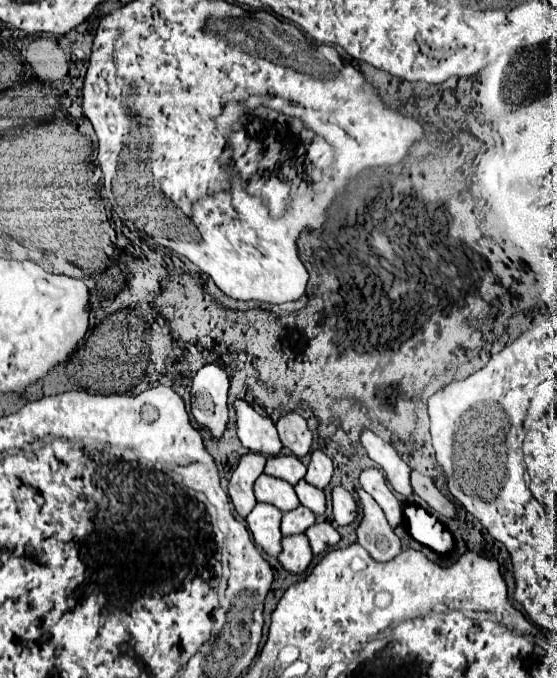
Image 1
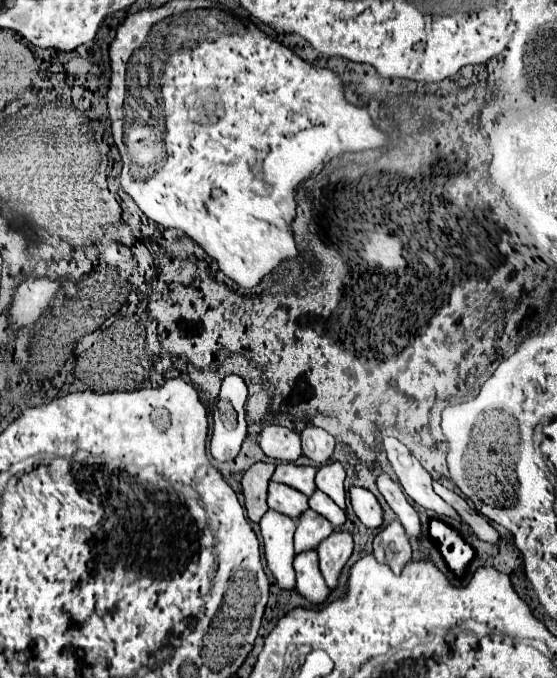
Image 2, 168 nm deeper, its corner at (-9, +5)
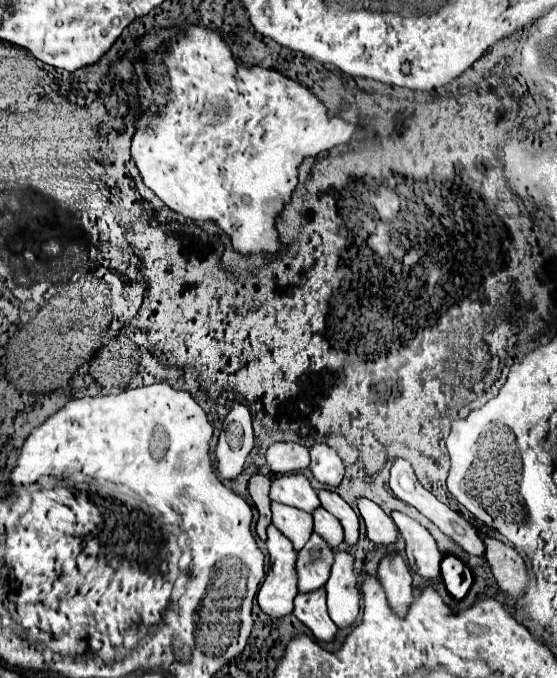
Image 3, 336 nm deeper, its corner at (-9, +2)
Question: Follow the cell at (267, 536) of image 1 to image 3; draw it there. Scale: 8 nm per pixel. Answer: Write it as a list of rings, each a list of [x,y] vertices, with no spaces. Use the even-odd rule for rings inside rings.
[[[274,524],[266,530],[266,550],[270,558],[270,570],[258,590],[258,604],[270,618],[282,618],[292,612],[296,588],[296,550]]]

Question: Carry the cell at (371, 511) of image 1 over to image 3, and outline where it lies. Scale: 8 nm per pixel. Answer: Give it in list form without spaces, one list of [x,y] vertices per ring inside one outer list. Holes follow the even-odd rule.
[[[388,552],[378,564],[378,578],[386,590],[390,606],[404,614],[412,602],[412,576],[402,554]]]

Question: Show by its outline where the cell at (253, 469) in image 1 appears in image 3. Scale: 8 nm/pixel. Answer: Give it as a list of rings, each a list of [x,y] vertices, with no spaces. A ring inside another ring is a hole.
[[[254,474],[248,482],[248,492],[250,498],[256,504],[258,510],[258,522],[256,522],[256,534],[260,536],[260,540],[266,540],[266,526],[270,524],[270,476],[262,476],[262,474]]]

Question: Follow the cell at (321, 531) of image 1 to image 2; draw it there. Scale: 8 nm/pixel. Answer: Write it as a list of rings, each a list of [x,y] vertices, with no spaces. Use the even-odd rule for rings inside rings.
[[[336,531],[324,543],[320,543],[318,547],[320,571],[330,589],[338,587],[338,577],[342,573],[342,567],[350,559],[352,551],[354,551],[354,541],[352,535],[346,531]]]

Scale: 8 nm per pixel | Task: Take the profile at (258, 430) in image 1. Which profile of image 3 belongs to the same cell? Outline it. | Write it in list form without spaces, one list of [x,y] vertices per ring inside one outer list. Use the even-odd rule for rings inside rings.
[[[274,442],[266,450],[266,462],[272,468],[272,472],[290,474],[308,468],[310,454],[308,448],[296,442]]]

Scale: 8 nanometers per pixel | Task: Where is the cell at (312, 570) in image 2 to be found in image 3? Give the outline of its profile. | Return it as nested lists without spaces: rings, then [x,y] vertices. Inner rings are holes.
[[[314,590],[312,594],[298,594],[294,600],[294,616],[314,634],[316,640],[330,642],[336,634],[336,624],[328,616],[326,590]]]

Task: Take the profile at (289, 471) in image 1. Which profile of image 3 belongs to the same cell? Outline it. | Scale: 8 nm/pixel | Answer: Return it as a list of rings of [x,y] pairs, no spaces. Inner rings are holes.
[[[300,472],[286,474],[286,476],[274,476],[270,498],[282,504],[300,508],[304,512],[312,512],[314,508],[320,506],[318,496],[314,488],[310,486],[310,480]]]

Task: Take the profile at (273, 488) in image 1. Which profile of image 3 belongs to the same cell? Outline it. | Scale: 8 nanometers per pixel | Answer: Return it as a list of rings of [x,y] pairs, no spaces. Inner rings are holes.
[[[272,502],[272,524],[290,538],[296,550],[300,550],[312,534],[312,514],[278,502]]]

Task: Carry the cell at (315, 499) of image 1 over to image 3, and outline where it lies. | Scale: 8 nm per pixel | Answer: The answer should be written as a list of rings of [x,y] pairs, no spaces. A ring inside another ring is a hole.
[[[318,506],[312,512],[312,516],[314,516],[314,532],[320,534],[328,542],[328,546],[332,546],[332,548],[340,546],[344,540],[344,530],[342,530],[340,522],[336,518],[332,518],[332,514],[328,514],[328,510],[324,510],[322,506]]]

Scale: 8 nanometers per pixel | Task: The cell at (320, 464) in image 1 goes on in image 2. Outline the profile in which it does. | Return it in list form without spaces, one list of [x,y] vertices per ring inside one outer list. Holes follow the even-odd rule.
[[[338,461],[326,463],[316,473],[316,487],[326,493],[342,511],[346,511],[346,491],[344,491],[344,469]]]

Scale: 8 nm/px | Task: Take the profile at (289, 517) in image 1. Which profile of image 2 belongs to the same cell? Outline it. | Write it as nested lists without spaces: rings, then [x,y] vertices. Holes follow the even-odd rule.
[[[312,509],[308,513],[304,513],[304,519],[298,521],[298,529],[294,535],[296,555],[316,549],[326,537],[332,535],[332,531],[334,531],[334,527],[322,515],[318,517],[316,513],[312,513]]]

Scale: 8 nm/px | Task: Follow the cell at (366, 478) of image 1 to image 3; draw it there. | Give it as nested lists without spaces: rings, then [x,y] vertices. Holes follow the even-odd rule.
[[[394,510],[390,516],[398,526],[402,538],[406,540],[408,566],[428,580],[440,576],[442,554],[436,546],[436,540],[430,536],[430,532],[420,522],[416,522],[414,518],[408,518],[398,510]]]

